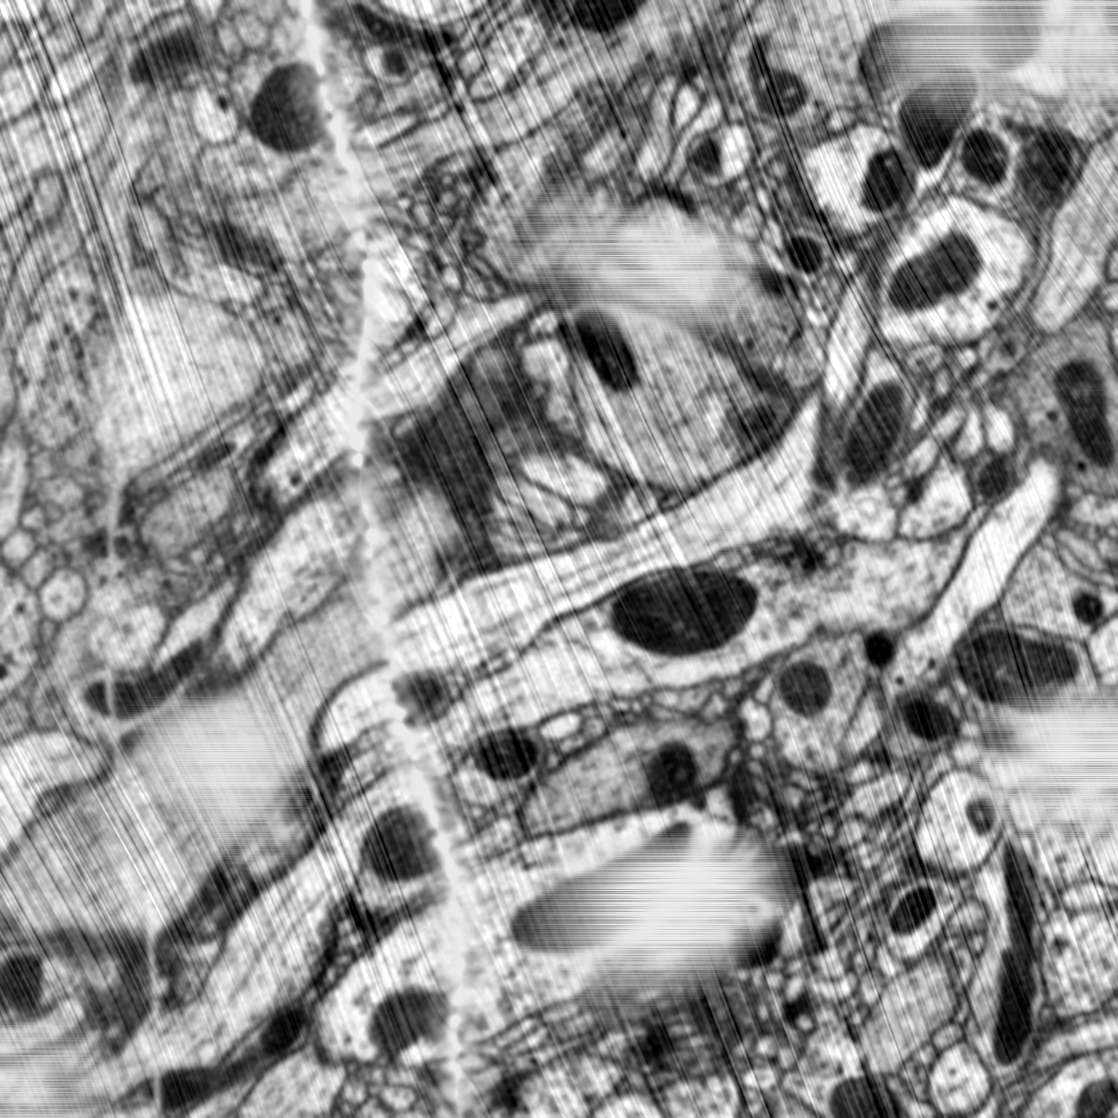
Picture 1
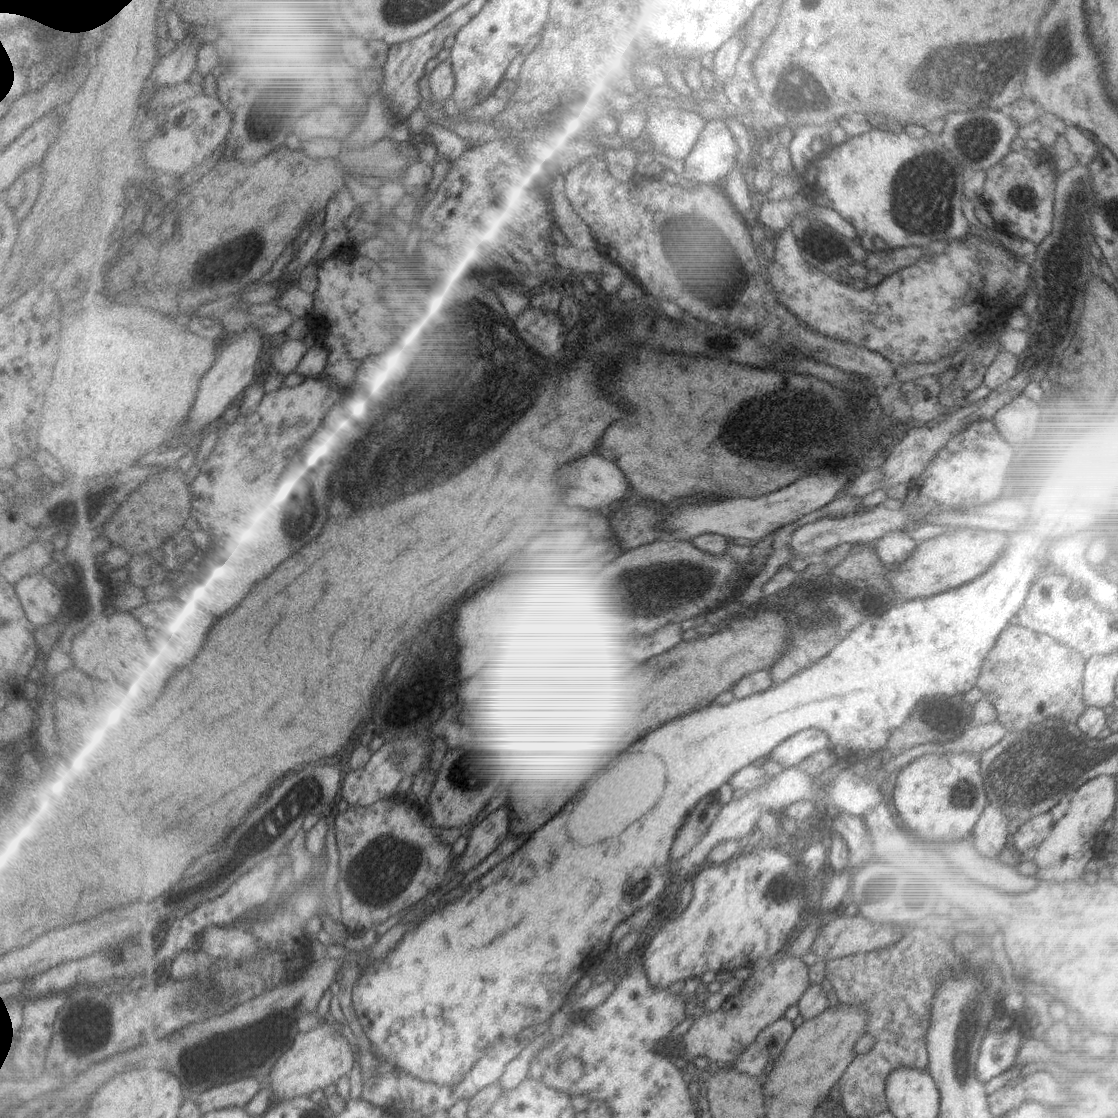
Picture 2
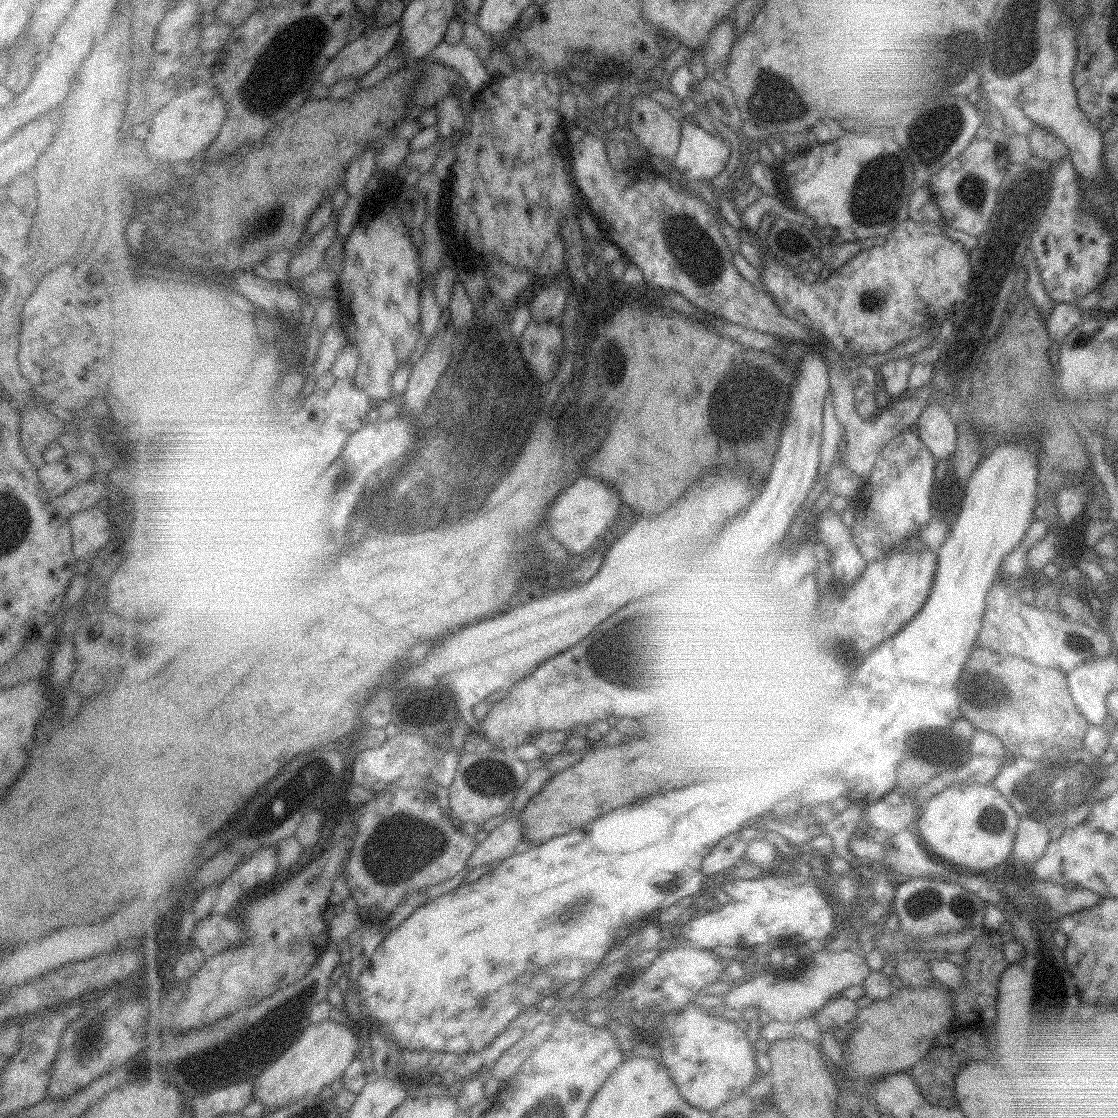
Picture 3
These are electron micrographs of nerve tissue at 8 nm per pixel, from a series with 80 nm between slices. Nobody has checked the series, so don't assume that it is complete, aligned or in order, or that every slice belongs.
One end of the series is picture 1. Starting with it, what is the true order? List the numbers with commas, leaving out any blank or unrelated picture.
1, 3, 2

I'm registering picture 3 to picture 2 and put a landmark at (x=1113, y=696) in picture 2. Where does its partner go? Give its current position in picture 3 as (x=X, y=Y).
(x=1107, y=717)

